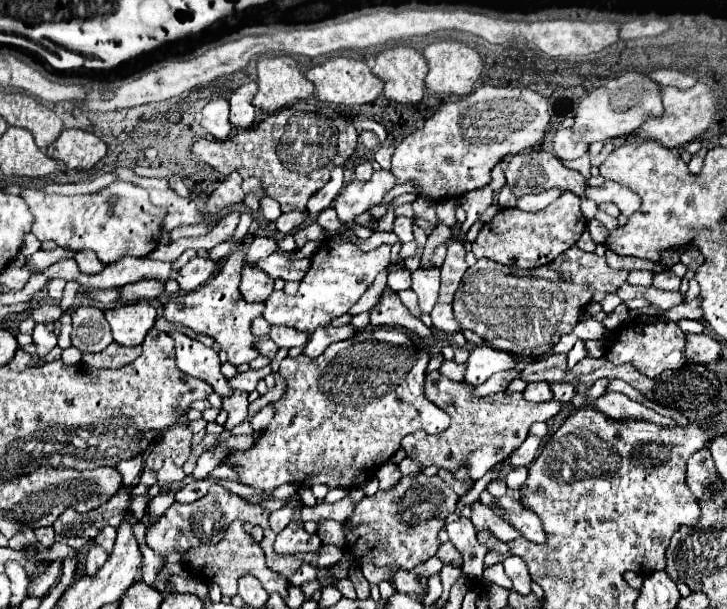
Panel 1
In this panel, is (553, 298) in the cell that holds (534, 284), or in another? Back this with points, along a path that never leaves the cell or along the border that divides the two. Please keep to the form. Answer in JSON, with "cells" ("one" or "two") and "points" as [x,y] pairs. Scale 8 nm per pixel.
{"cells":"one","points":[[549,287]]}

